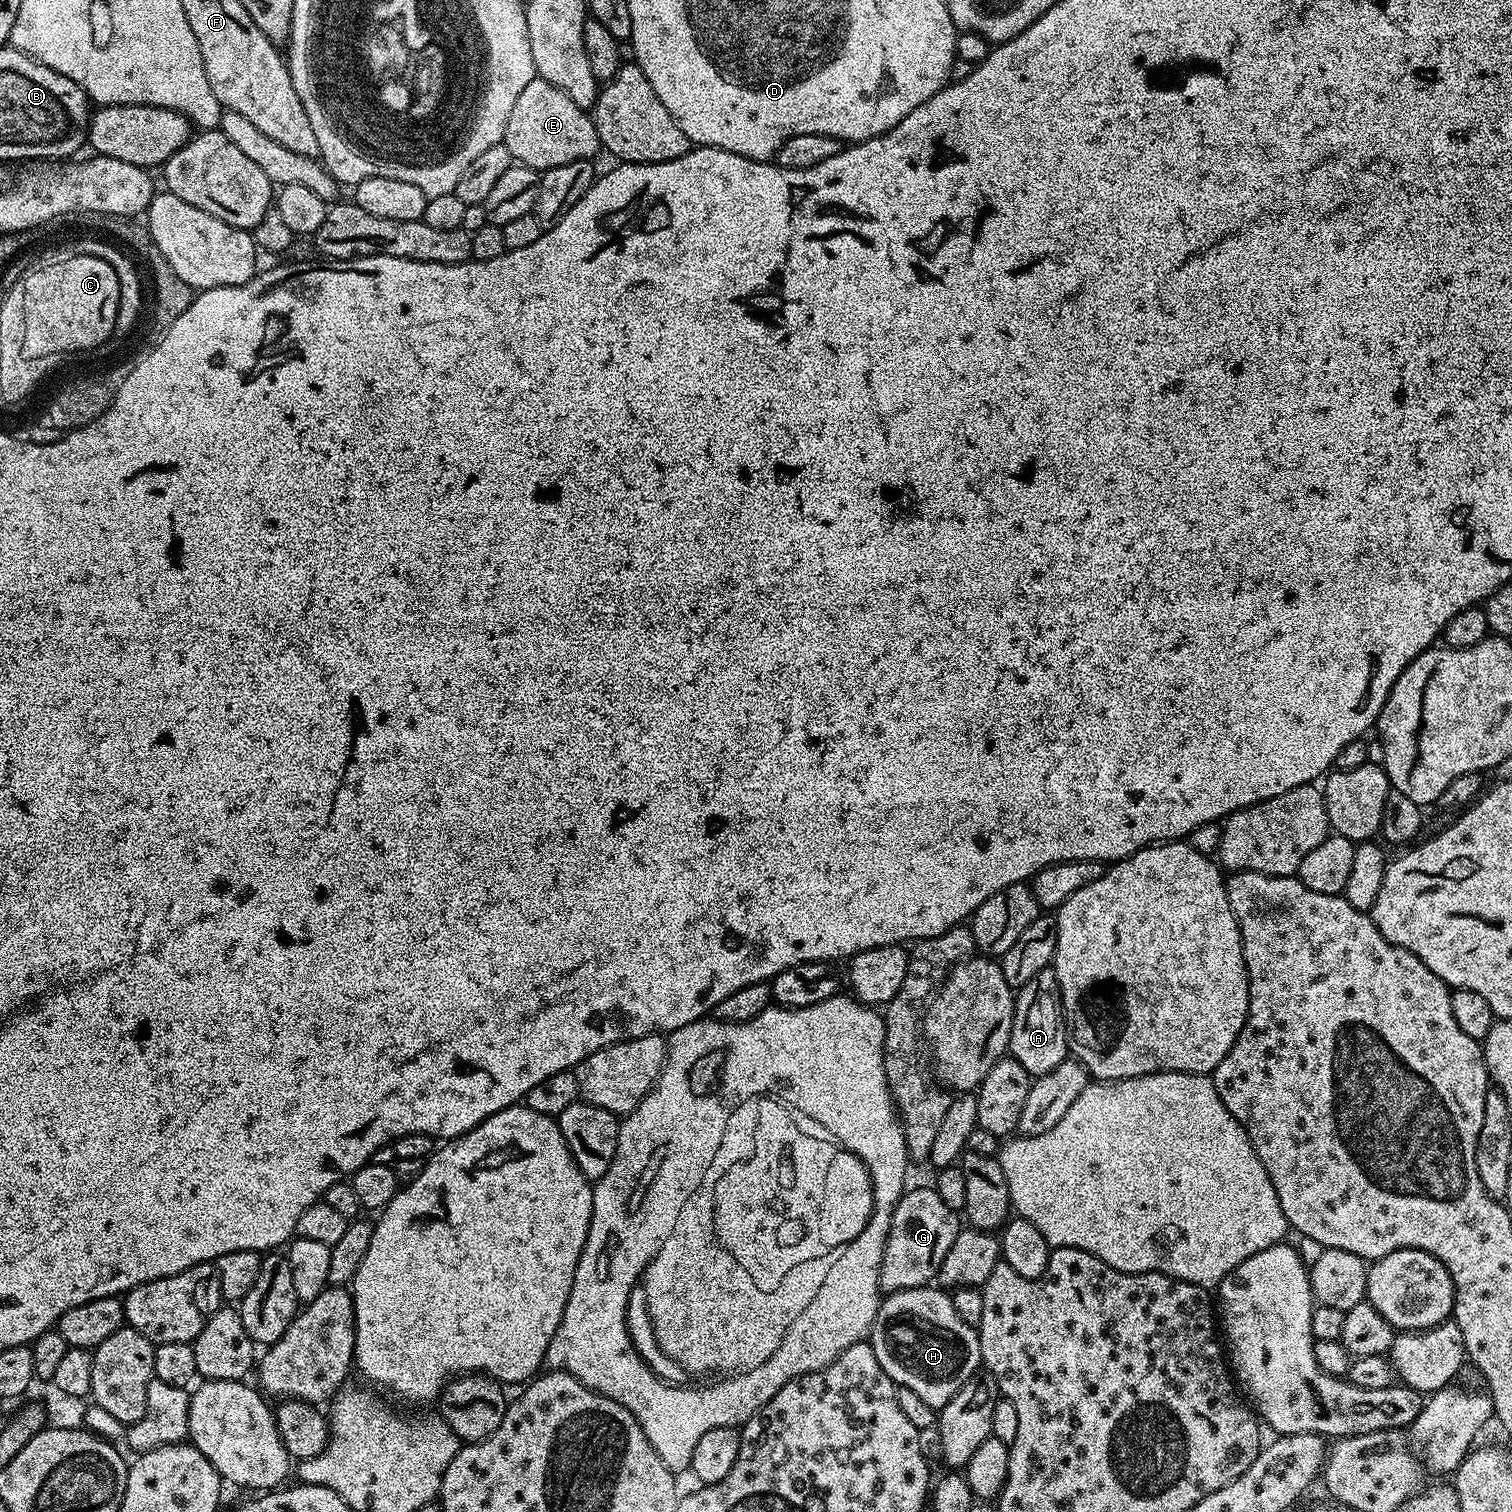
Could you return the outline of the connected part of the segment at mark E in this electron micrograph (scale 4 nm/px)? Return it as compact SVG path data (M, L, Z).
M539 78L532 80L506 122L504 145L510 150L513 161L535 168L543 174L554 166L566 166L575 160L592 160L602 145L596 133L596 121L585 109L574 106L558 86Z

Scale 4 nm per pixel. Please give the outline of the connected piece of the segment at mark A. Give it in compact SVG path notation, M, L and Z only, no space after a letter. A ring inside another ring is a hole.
M1049 966L1038 970L1030 982L1026 982L1015 993L1014 1022L1008 1043L1011 1059L1016 1060L1022 1070L1035 1078L1050 1074L1054 1066L1069 1059L1068 1030L1064 1027L1064 1010L1060 1006L1060 987L1055 967Z

